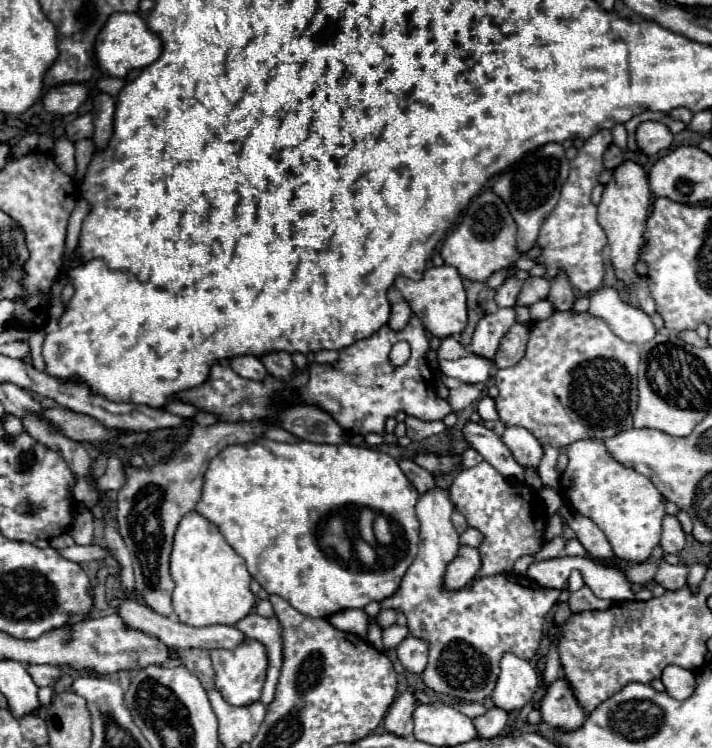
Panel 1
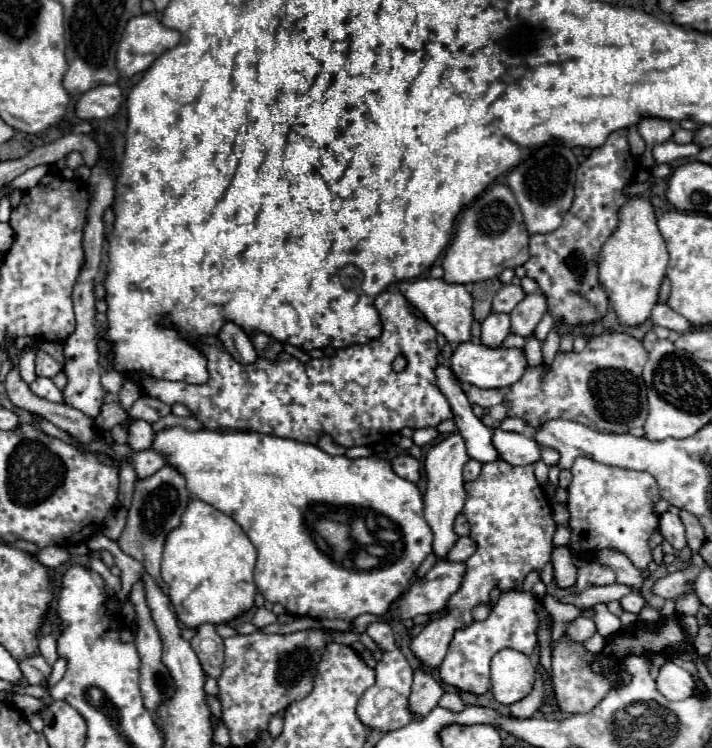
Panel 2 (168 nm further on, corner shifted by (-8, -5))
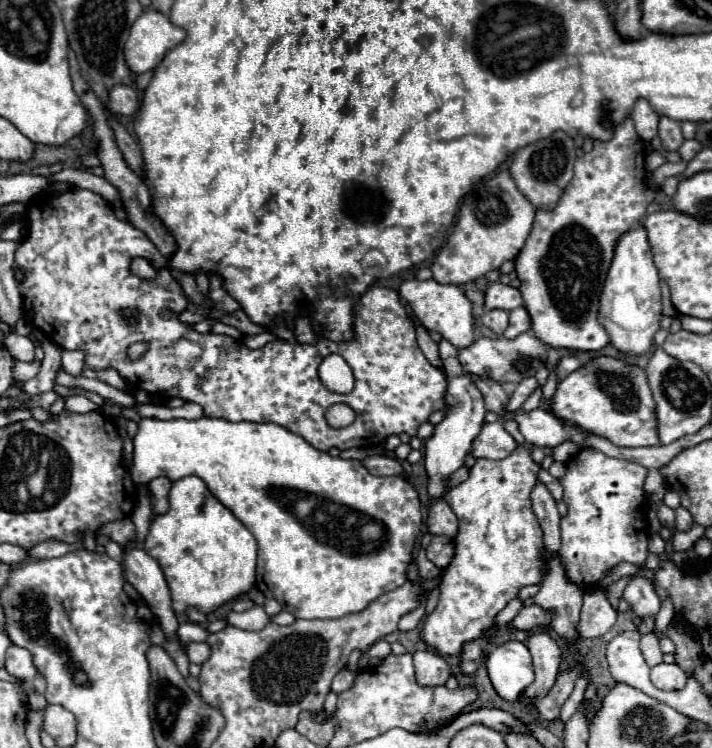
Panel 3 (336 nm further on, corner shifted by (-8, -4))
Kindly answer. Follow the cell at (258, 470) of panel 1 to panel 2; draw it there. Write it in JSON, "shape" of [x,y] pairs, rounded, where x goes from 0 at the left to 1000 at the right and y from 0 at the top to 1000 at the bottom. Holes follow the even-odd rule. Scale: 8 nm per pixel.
{"shape":[[[256,570],[230,572],[216,580],[213,602],[228,607],[239,623],[244,623],[261,642],[261,652],[270,663],[298,674],[303,682],[326,690],[337,706],[348,714],[362,735],[357,775],[362,791],[382,807],[396,807],[404,821],[424,826],[463,826],[463,829],[497,829],[506,821],[539,824],[548,807],[570,791],[593,749],[607,738],[607,709],[596,695],[596,671],[584,647],[553,634],[548,620],[531,610],[492,615],[486,610],[463,610],[441,594],[427,594],[407,586],[393,586],[365,578],[317,578],[317,575],[261,575]],[[438,671],[458,671],[469,676],[506,676],[539,687],[548,693],[567,722],[567,741],[548,757],[500,759],[478,757],[486,751],[463,751],[452,735],[441,727],[427,703],[427,684]]]}

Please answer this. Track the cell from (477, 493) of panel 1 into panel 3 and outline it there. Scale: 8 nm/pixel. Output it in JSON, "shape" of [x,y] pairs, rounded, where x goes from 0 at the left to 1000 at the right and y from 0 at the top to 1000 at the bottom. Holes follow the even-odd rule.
{"shape":[[[730,595],[719,608],[705,616],[671,614],[663,624],[663,635],[640,648],[624,664],[635,683],[643,689],[646,710],[638,718],[640,742],[635,753],[624,761],[624,774],[618,779],[618,801],[607,822],[598,825],[593,838],[593,857],[612,868],[618,876],[643,876],[646,865],[657,854],[669,854],[680,841],[694,833],[694,825],[728,795],[739,782],[758,782],[764,774],[764,726],[761,707],[747,680],[747,654],[756,643],[758,622],[750,619],[744,600]]]}

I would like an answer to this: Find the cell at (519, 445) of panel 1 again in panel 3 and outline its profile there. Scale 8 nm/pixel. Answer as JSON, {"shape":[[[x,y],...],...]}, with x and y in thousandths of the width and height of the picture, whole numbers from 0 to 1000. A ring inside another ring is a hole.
{"shape":[[[705,563],[683,566],[674,576],[674,582],[666,587],[663,608],[666,611],[683,611],[683,614],[708,614],[719,603],[725,603],[728,592],[719,587],[719,582],[711,579],[705,571]]]}

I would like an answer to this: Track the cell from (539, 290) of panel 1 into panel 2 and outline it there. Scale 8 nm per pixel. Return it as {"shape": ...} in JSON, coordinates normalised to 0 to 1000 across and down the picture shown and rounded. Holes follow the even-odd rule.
{"shape":[[[742,393],[719,417],[716,417],[716,428],[719,428],[719,447],[728,447],[733,452],[744,449],[753,439],[753,433],[761,428],[767,417],[767,398],[761,393]]]}

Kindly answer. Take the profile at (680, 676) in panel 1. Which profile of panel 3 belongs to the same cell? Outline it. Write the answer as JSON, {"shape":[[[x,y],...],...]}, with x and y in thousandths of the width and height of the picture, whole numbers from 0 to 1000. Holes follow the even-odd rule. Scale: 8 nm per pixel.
{"shape":[[[927,886],[913,894],[913,910],[921,921],[952,924],[963,916],[963,902],[949,886]]]}

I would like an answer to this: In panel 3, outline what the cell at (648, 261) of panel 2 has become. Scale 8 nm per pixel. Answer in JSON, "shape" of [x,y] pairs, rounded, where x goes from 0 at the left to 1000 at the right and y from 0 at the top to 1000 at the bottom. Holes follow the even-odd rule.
{"shape":[[[904,301],[871,314],[862,346],[857,352],[846,394],[843,394],[843,432],[857,448],[857,459],[868,469],[888,475],[902,475],[916,467],[919,445],[927,440],[930,408],[927,408],[927,365],[919,354],[919,341],[910,325],[910,311]]]}

